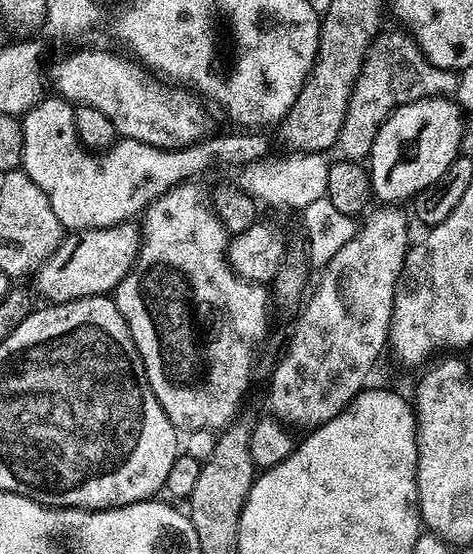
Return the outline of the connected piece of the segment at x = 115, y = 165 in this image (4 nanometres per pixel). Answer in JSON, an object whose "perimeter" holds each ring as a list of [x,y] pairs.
{"perimeter":[[[50,95],[39,101],[36,107],[32,107],[21,118],[21,172],[28,174],[32,183],[36,183],[36,187],[40,187],[44,195],[48,195],[48,203],[52,203],[52,211],[56,211],[56,219],[60,219],[62,228],[66,231],[103,229],[121,225],[124,221],[134,221],[139,215],[145,214],[148,206],[160,195],[167,193],[174,185],[198,179],[209,165],[220,161],[224,165],[243,167],[271,152],[270,141],[265,137],[265,132],[234,131],[238,133],[226,133],[223,137],[207,136],[195,144],[183,145],[181,149],[157,149],[148,143],[126,141],[126,165],[122,161],[101,161],[98,158],[101,156],[91,155],[79,144],[74,111],[75,106],[69,101],[64,101],[57,95]]]}

